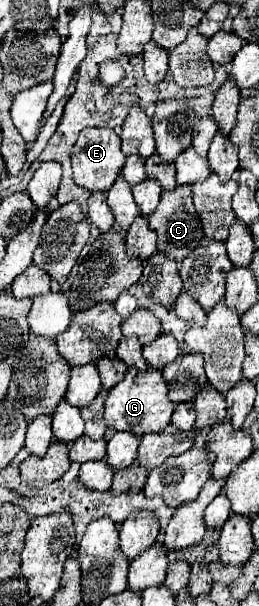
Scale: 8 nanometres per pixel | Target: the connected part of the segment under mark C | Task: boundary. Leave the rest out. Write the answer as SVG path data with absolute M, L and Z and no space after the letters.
M188 184L176 186L172 192L164 192L160 198L160 204L152 216L148 216L148 226L158 234L158 252L164 252L164 256L172 256L172 260L184 260L196 244L204 238L202 226L198 220L198 214L192 204L192 188Z

